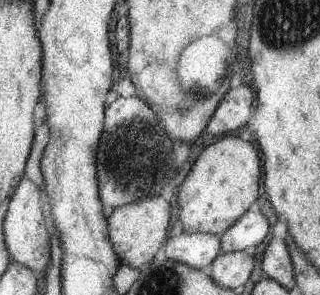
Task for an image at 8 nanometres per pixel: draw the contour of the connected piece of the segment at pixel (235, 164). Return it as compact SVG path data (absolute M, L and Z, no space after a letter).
M226 135L203 149L189 173L179 185L178 216L186 233L210 233L219 238L229 231L250 205L258 199L260 191L260 157L246 139Z

